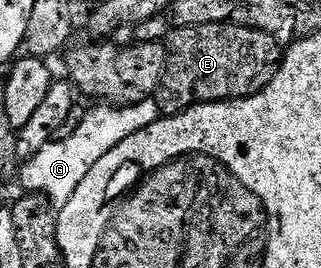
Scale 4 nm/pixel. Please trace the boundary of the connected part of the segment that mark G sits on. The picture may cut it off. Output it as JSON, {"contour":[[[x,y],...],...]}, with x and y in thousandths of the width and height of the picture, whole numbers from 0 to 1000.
{"contour":[[[464,369],[449,381],[430,381],[421,392],[352,392],[340,384],[308,388],[308,407],[283,403],[262,429],[262,451],[249,474],[237,478],[212,519],[196,530],[153,526],[134,556],[112,563],[112,578],[78,590],[65,619],[72,709],[125,720],[134,735],[150,739],[156,761],[171,772],[190,772],[224,743],[237,698],[262,672],[262,653],[349,563],[399,504],[424,504],[424,489],[449,489],[474,459],[495,444],[492,381]]]}

